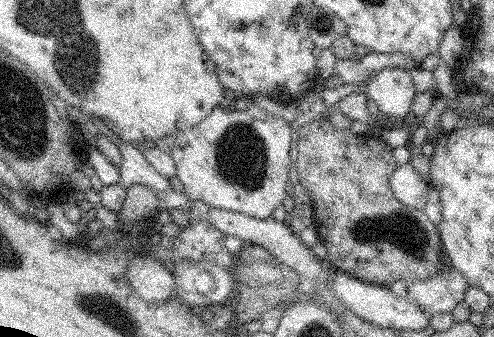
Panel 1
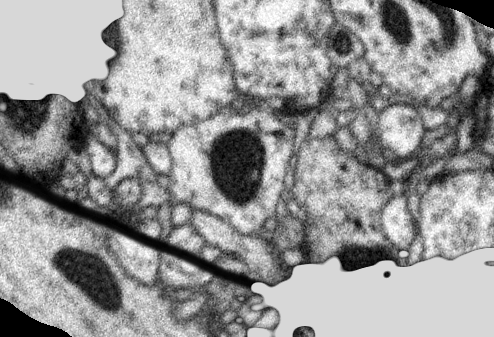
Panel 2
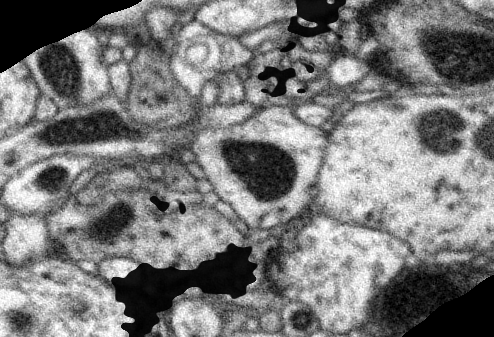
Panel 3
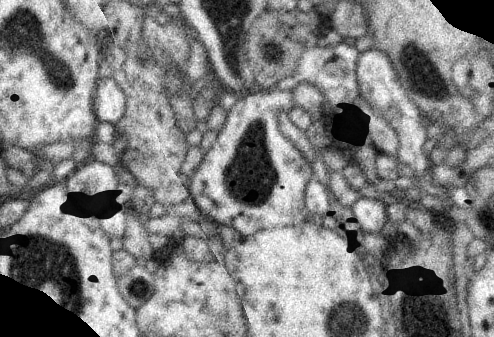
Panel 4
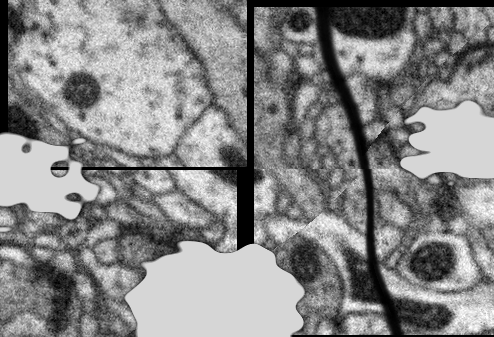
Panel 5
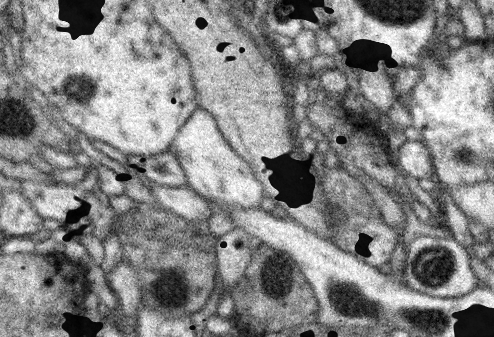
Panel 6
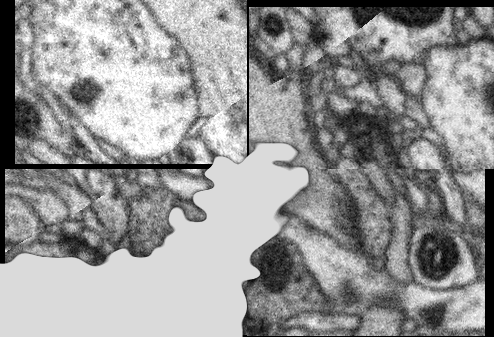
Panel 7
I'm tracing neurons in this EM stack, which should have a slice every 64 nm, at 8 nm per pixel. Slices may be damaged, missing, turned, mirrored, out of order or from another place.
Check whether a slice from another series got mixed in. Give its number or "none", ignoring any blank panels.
none

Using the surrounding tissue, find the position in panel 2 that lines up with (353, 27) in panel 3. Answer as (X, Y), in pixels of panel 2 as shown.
(61, 179)

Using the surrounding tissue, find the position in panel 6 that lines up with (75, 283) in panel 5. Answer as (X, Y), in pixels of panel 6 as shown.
(87, 277)

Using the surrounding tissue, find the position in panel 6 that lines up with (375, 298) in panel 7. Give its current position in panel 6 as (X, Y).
(374, 307)

